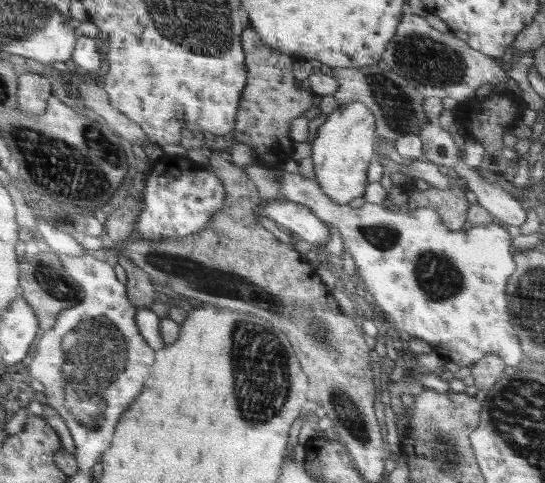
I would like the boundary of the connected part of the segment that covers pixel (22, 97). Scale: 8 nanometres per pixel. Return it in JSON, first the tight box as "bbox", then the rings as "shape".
{"bbox":[17,72,53,117],"shape":[[[24,72],[18,76],[17,111],[36,117],[45,109],[48,99],[53,95],[50,78],[33,72]]]}

